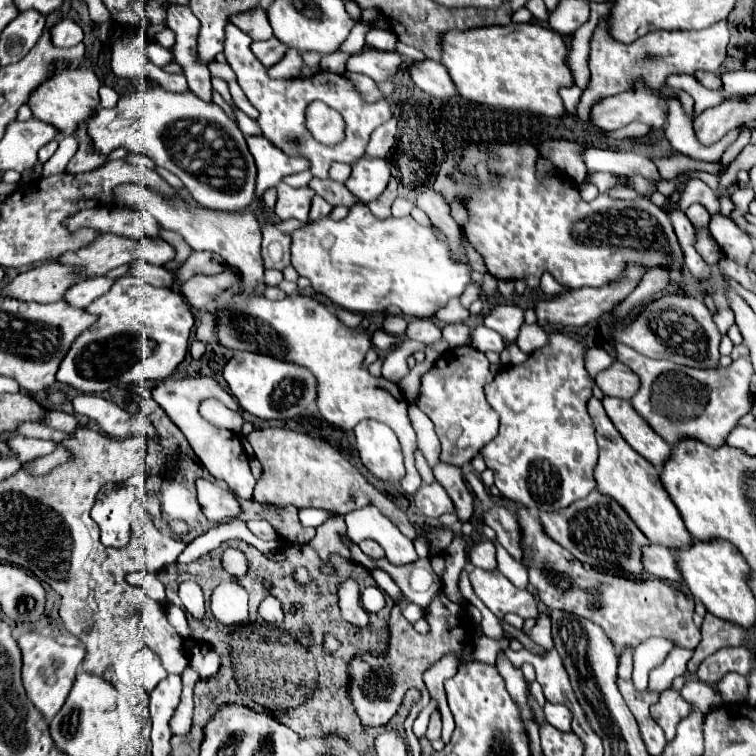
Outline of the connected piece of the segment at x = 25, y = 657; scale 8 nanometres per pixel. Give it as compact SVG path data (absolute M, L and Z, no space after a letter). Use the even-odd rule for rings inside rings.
M34 631L24 633L18 639L18 645L22 649L22 685L28 693L28 699L32 701L32 705L44 715L46 721L50 721L64 705L74 677L76 677L76 669L80 665L80 661L84 659L84 647L64 647L58 645L52 637L44 637L38 635Z

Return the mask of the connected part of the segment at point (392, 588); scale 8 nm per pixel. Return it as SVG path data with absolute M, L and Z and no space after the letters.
M376 569L376 571L372 571L372 577L374 577L376 585L394 599L394 603L398 603L398 605L406 605L408 603L408 599L400 599L402 593L400 593L400 589L396 587L396 583L392 581L392 577L386 571L378 571Z

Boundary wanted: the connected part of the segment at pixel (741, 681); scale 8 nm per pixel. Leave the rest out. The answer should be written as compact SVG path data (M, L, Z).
M726 673L726 677L722 677L722 681L718 681L718 691L720 691L720 697L724 703L728 703L728 705L742 703L748 693L748 679L738 673Z

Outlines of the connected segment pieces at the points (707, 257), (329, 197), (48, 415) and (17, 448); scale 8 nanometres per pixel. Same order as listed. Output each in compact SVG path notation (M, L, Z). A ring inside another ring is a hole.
M698 229L698 241L696 241L696 251L702 255L702 259L708 263L708 265L716 265L722 257L720 253L720 247L718 243L712 239L712 235L706 231L706 229Z
M312 179L310 187L316 191L316 195L324 197L330 205L346 205L346 207L352 207L352 205L358 203L358 199L342 183L336 183L332 179L326 179L326 181Z
M46 409L46 413L44 413L44 425L50 425L50 427L58 427L58 429L74 433L76 423L78 423L78 419L72 413L64 413L64 411L56 411L56 409Z
M10 433L8 435L8 443L12 447L14 453L18 453L18 459L24 463L26 459L32 457L40 457L40 455L48 455L56 449L56 441L44 441L44 439L30 439L30 437L22 437L18 433Z

